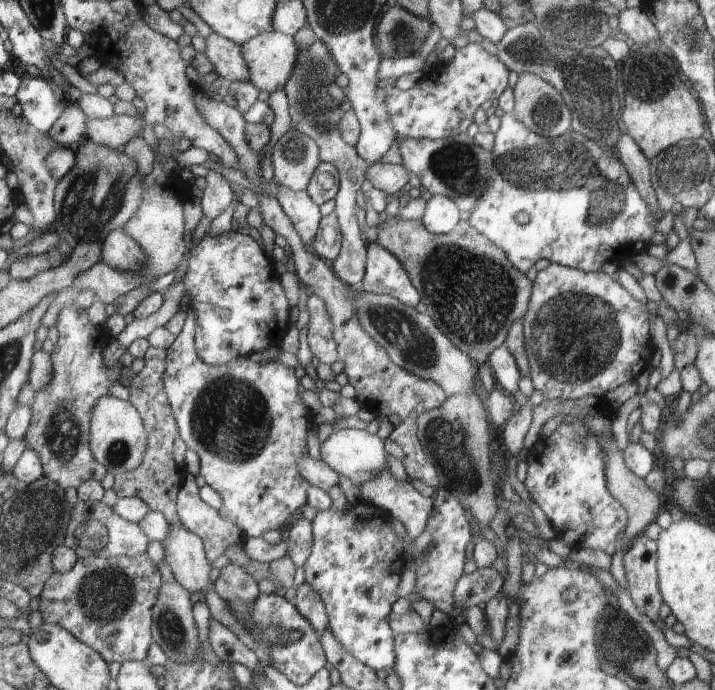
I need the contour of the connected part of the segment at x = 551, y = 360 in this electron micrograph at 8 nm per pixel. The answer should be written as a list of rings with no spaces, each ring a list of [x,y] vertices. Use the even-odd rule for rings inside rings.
[[[552,263],[544,270],[538,272],[536,280],[533,282],[533,296],[530,298],[529,312],[523,318],[524,320],[524,339],[526,340],[526,355],[528,356],[530,378],[532,380],[535,390],[540,390],[544,400],[554,400],[560,398],[560,400],[578,400],[588,395],[600,397],[604,392],[616,390],[620,385],[625,382],[632,382],[636,380],[636,376],[644,370],[644,366],[648,364],[652,352],[656,350],[648,350],[652,344],[650,344],[650,334],[648,334],[648,310],[647,300],[637,300],[625,287],[620,286],[620,283],[614,282],[608,274],[602,271],[598,272],[585,272],[577,270],[576,268],[569,268],[562,264]]]

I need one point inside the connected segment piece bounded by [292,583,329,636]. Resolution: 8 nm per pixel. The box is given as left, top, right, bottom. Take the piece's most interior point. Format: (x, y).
(307, 601)

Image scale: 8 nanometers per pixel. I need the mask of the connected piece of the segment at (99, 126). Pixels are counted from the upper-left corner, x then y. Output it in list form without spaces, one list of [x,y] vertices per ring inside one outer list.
[[[132,116],[106,117],[104,119],[88,119],[85,128],[86,139],[95,144],[102,144],[114,150],[124,151],[124,146],[134,138],[140,136],[146,130],[143,118]]]

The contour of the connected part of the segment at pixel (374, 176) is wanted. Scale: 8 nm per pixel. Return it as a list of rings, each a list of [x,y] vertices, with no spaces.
[[[370,163],[366,168],[366,179],[370,180],[374,188],[390,196],[402,195],[409,188],[408,172],[401,165]]]

